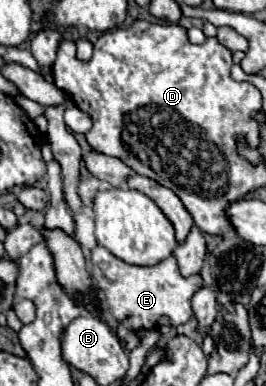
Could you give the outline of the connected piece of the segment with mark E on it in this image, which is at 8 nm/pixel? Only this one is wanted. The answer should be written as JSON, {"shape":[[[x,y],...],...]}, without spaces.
{"shape":[[[104,246],[92,248],[88,256],[88,268],[92,280],[102,290],[104,308],[122,324],[126,330],[150,330],[158,328],[160,320],[168,320],[170,326],[186,324],[192,318],[190,300],[202,288],[202,276],[192,274],[184,278],[178,272],[174,256],[154,266],[132,266],[110,254]]]}

